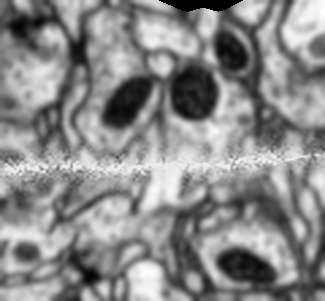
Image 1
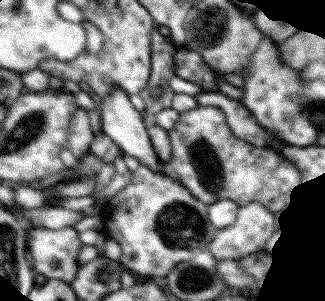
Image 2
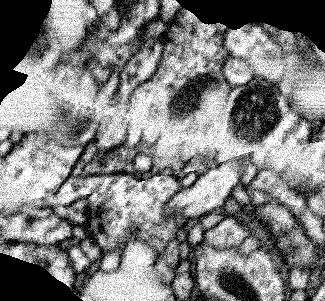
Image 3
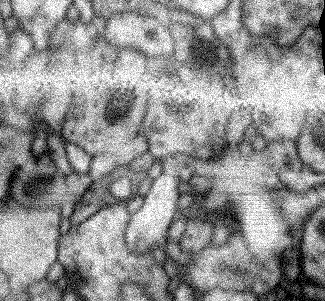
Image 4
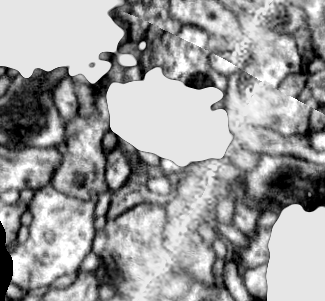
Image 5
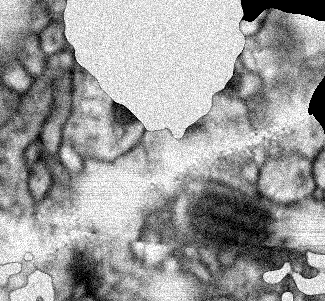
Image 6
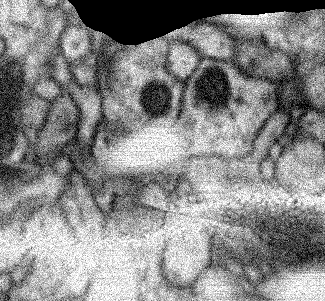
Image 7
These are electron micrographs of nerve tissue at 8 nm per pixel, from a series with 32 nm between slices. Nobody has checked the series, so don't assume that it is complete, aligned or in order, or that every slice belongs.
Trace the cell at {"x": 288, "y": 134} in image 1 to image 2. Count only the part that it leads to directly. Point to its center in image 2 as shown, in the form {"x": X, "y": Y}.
{"x": 95, "y": 278}

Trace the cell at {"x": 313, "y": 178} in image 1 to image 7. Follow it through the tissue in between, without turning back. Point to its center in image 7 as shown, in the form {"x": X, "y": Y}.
{"x": 303, "y": 165}

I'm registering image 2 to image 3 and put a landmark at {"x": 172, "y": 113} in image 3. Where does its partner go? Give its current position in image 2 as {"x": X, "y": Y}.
{"x": 195, "y": 146}

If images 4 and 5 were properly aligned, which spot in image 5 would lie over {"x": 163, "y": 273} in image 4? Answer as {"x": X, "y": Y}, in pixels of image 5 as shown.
{"x": 210, "y": 248}

